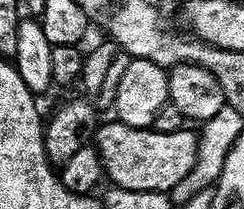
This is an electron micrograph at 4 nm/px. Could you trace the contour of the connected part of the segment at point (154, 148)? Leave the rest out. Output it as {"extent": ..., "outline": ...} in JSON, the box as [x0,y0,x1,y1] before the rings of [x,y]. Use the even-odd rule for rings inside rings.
{"extent":[94,121,198,192],"outline":[[[119,121],[101,122],[94,136],[94,146],[104,166],[107,182],[131,191],[171,192],[192,169],[197,153],[198,135],[185,129],[158,133],[146,127],[131,127]]]}

